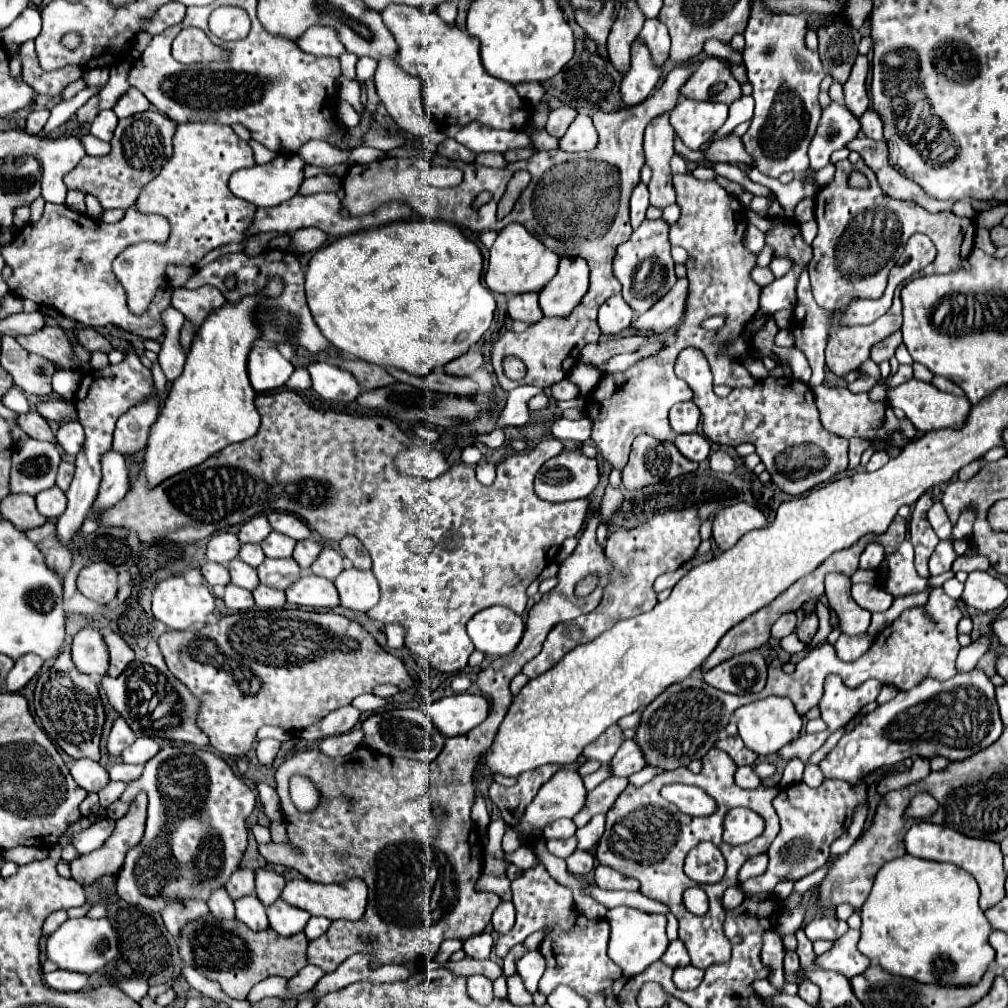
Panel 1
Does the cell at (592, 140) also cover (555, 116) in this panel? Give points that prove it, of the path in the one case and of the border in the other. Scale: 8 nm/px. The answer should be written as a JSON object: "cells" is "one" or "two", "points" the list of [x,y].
{"cells":"two","points":[[559,140],[566,134],[566,131],[568,131],[570,125],[574,122],[574,119],[576,119],[576,117],[579,114]]}

